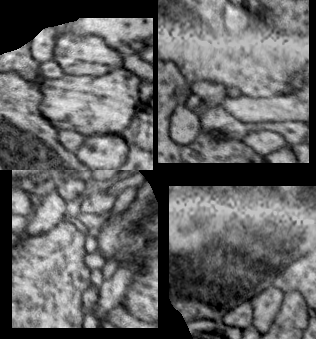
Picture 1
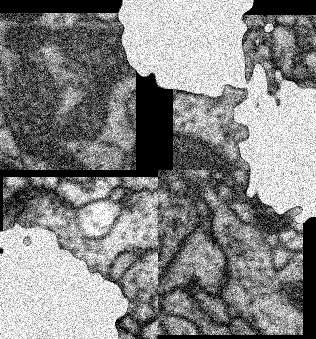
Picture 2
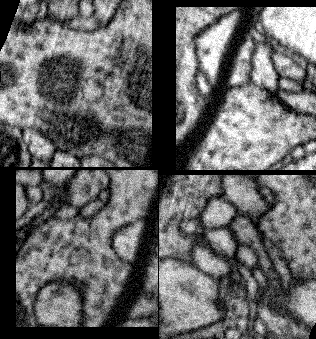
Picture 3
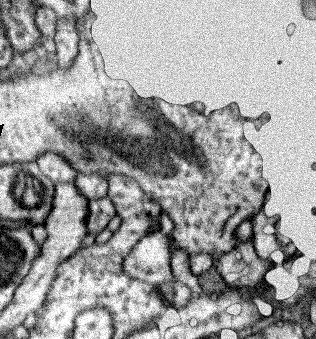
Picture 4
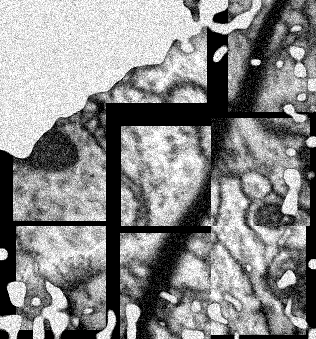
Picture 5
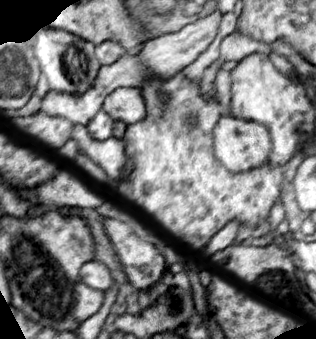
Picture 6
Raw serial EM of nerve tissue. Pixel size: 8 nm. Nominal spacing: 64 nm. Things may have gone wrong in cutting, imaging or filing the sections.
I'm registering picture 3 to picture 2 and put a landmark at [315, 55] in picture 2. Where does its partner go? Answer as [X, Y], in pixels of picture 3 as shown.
[301, 69]

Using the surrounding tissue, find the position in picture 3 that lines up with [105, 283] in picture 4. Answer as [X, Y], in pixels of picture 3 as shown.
[87, 252]

